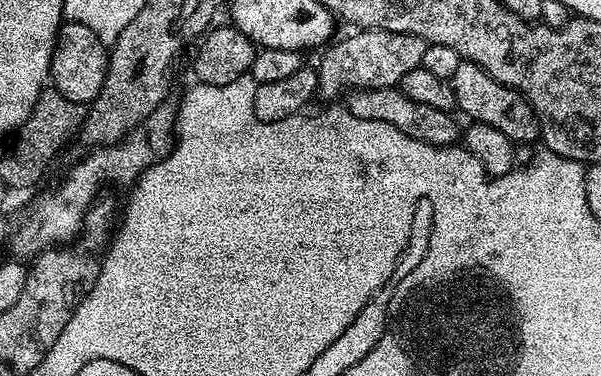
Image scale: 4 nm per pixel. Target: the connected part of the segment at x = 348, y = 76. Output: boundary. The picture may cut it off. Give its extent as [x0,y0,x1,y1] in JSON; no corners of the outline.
[316,28,426,97]

